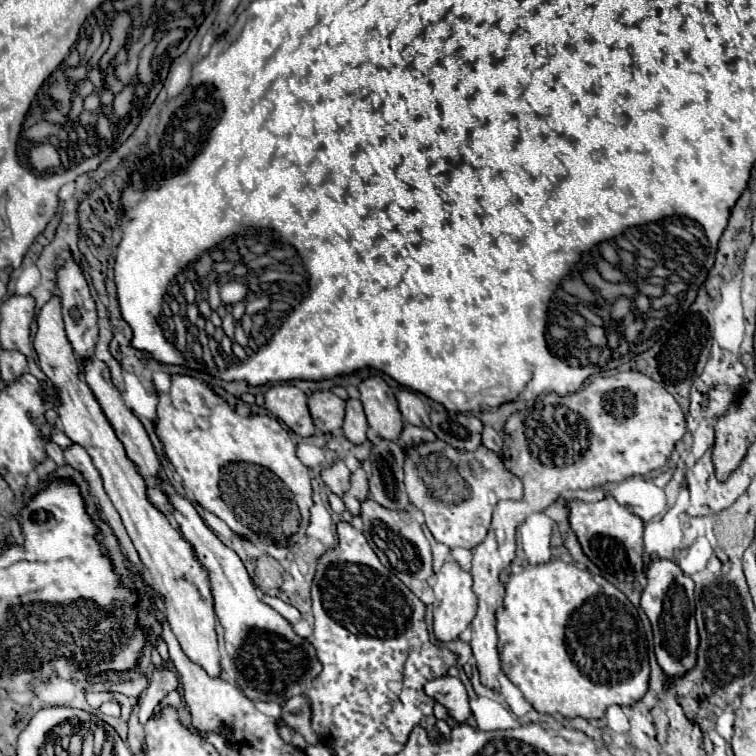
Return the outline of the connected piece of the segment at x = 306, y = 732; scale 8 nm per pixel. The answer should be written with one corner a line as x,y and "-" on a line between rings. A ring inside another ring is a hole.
297,696
285,702
283,706
283,722
287,722
293,730
305,736
307,744
319,744
319,736
311,728
311,708
305,696

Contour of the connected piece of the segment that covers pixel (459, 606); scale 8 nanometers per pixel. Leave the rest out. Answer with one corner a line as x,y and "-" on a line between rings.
447,560
443,564
443,568
435,574
435,578
431,580
431,588
435,592
435,604
433,604
433,634
437,640
441,642
451,642
451,640
457,640
461,630
469,628
473,616
475,616
475,610
477,610
477,600
475,600
475,594
471,590
471,574
469,572
463,572
459,568
457,562
453,560

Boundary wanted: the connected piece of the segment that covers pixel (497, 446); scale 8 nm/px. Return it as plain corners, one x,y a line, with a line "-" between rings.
485,426
483,428
483,436
481,436
483,440
483,446
487,446
489,450
493,450
493,452
497,452
499,456
501,456
501,450
503,450
503,440
501,440
501,436
499,436
499,432
497,430
493,430
491,426

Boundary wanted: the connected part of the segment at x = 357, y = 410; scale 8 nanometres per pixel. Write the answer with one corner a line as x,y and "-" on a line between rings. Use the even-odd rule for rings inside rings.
349,398
345,402
345,420
343,420
343,432
345,436
359,444
365,440
365,430
367,430
367,420
363,414
363,406
357,398

